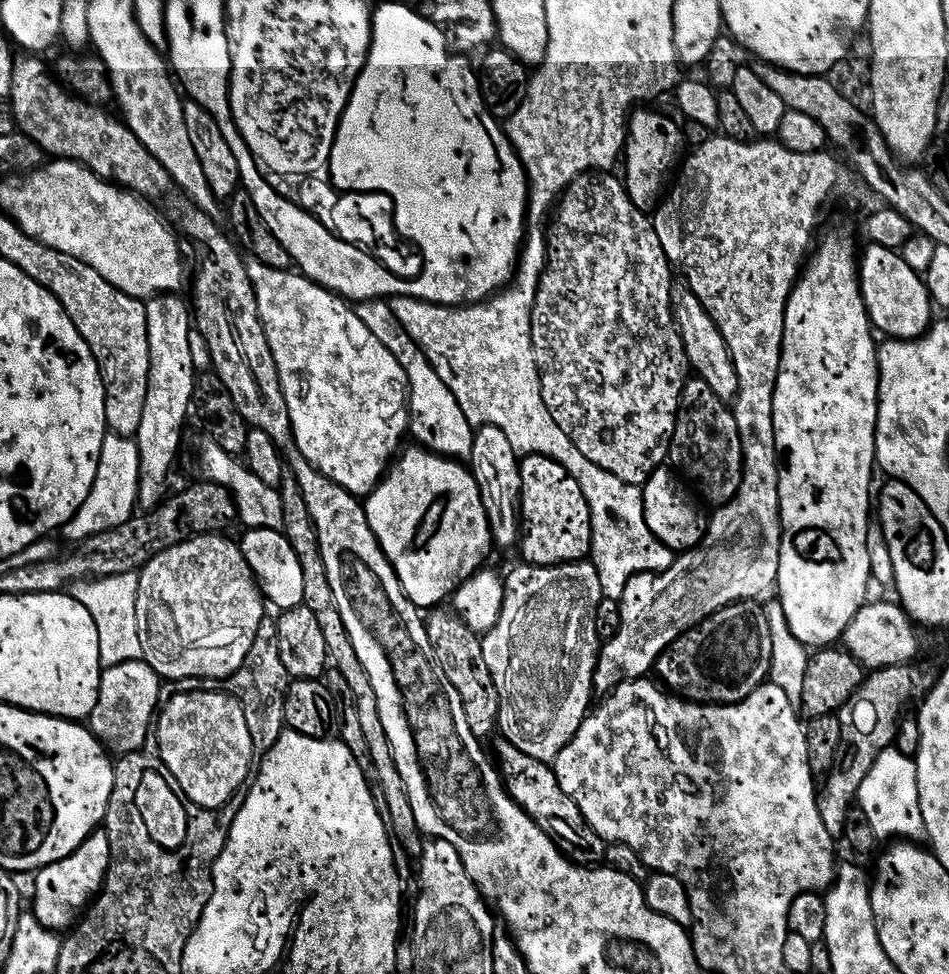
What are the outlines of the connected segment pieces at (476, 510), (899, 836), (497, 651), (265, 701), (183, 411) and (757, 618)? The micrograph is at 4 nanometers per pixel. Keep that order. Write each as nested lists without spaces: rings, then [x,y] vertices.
[[[419,446],[411,447],[412,448],[405,447],[403,451],[399,453],[398,459],[389,467],[388,471],[385,472],[384,479],[373,488],[372,493],[363,501],[364,513],[370,522],[370,530],[374,530],[374,538],[378,538],[378,542],[390,562],[390,566],[396,571],[396,577],[402,586],[402,590],[406,594],[406,598],[410,598],[410,602],[415,608],[433,610],[439,609],[441,605],[445,603],[443,600],[446,599],[447,596],[449,599],[457,588],[463,586],[468,579],[485,567],[484,559],[487,558],[488,551],[493,551],[494,548],[492,543],[492,527],[488,525],[486,506],[482,502],[482,494],[478,490],[478,482],[476,481],[475,475],[473,475],[463,463],[446,456],[438,456],[435,452],[430,452],[426,448]]]
[[[893,746],[878,754],[878,762],[870,766],[870,774],[866,774],[856,799],[858,811],[870,822],[877,841],[920,842],[925,839],[926,822],[922,822],[916,762],[913,757],[905,756],[899,747]]]
[[[587,559],[577,560],[574,564],[556,564],[552,568],[538,568],[534,564],[521,563],[520,568],[513,570],[504,580],[504,601],[502,612],[498,622],[483,637],[486,663],[490,670],[490,678],[494,678],[494,686],[498,690],[498,702],[500,703],[500,723],[498,732],[505,740],[509,740],[522,754],[530,754],[530,758],[554,762],[558,754],[578,734],[582,722],[587,718],[590,709],[593,707],[594,689],[592,687],[592,676],[596,672],[596,661],[600,658],[602,641],[596,629],[596,615],[598,606],[605,600],[602,582],[598,578],[598,570]]]
[[[265,618],[258,626],[254,646],[246,654],[246,662],[226,681],[226,688],[244,708],[246,726],[250,726],[250,738],[254,742],[256,756],[263,758],[275,746],[278,738],[286,730],[286,694],[290,677],[286,666],[282,666],[282,654],[278,654],[278,626],[276,620]]]
[[[176,294],[154,296],[147,301],[146,326],[150,334],[150,382],[146,406],[142,406],[142,422],[134,437],[140,455],[138,504],[151,510],[163,504],[169,495],[168,475],[184,440],[184,423],[193,411],[198,371],[190,354],[189,337],[194,328],[190,304]]]
[[[740,600],[681,636],[656,661],[654,672],[683,699],[697,704],[737,704],[750,698],[769,679],[771,670],[772,639],[765,605],[756,600]]]

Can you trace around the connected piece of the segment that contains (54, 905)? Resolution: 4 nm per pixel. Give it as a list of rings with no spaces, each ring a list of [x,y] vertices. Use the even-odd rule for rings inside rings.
[[[97,830],[86,838],[86,842],[82,842],[82,846],[78,846],[78,850],[74,850],[74,854],[39,869],[36,872],[34,897],[34,914],[38,922],[57,934],[63,933],[63,928],[71,929],[81,919],[93,897],[103,888],[109,866],[110,838],[107,832]]]

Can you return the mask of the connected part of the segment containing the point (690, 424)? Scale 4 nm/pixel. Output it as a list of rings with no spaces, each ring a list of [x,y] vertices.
[[[689,379],[680,395],[680,410],[676,434],[672,438],[670,464],[689,485],[696,484],[697,490],[712,506],[728,504],[738,494],[744,473],[744,455],[736,414],[702,379]]]

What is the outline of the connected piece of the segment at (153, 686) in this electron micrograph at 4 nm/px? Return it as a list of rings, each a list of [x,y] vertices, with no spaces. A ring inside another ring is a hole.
[[[143,660],[126,662],[122,666],[101,671],[98,706],[94,706],[92,711],[90,730],[109,753],[140,752],[147,740],[149,743],[162,704],[160,684],[162,685],[162,677]]]

